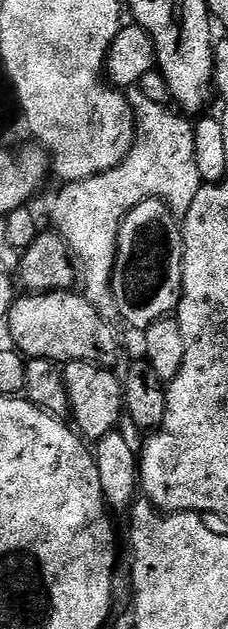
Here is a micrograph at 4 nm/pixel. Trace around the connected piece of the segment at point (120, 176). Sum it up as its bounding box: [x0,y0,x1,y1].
[53,86,203,314]

